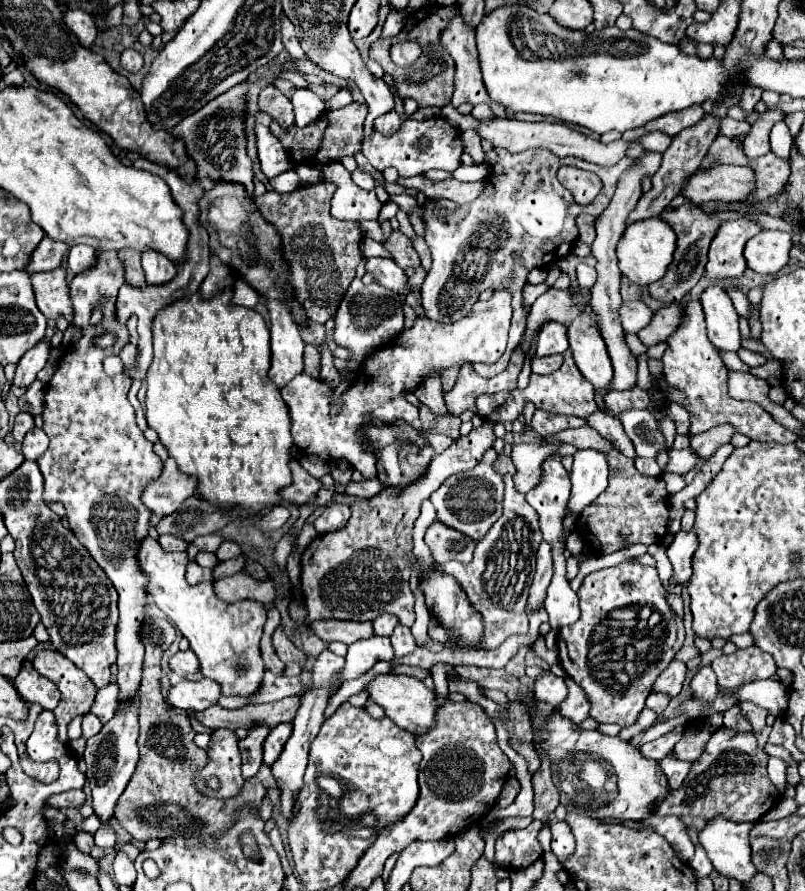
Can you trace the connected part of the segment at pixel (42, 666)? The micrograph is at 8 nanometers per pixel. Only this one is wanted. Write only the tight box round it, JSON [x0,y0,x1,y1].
[34,650,98,744]

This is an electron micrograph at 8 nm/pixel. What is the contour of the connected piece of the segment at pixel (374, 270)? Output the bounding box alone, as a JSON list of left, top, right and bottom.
[366,258,412,296]

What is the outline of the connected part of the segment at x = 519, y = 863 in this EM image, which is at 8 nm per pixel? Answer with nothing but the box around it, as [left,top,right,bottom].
[496,820,542,870]

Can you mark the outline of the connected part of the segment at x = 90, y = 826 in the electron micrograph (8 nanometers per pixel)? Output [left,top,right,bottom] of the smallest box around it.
[75,813,100,836]

